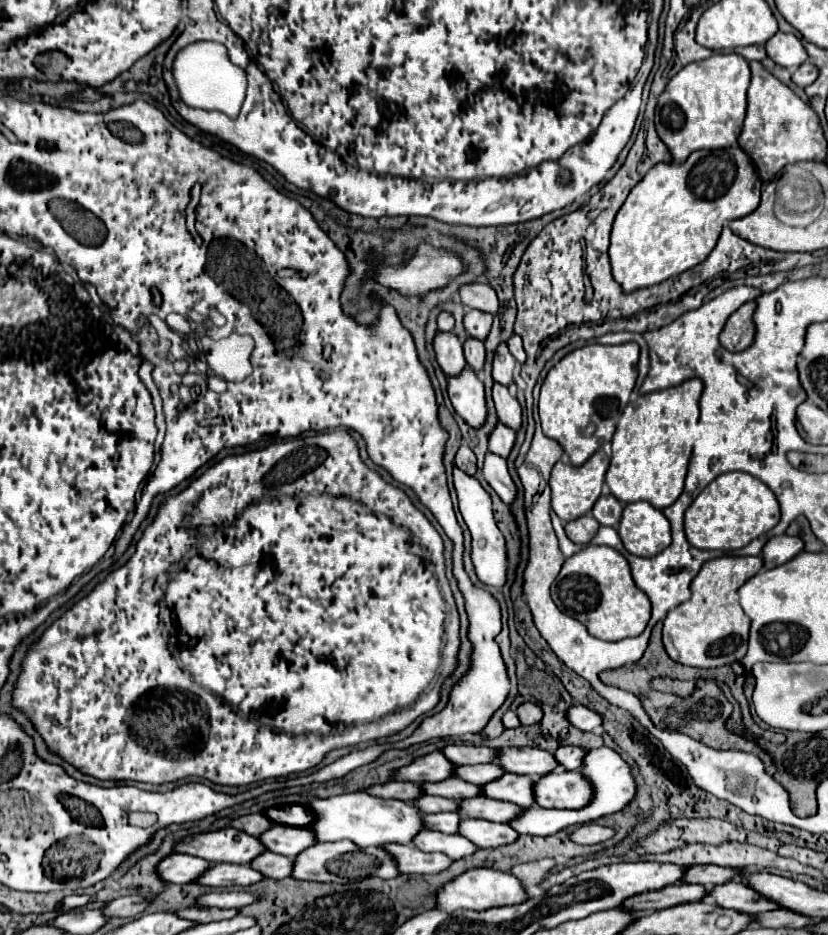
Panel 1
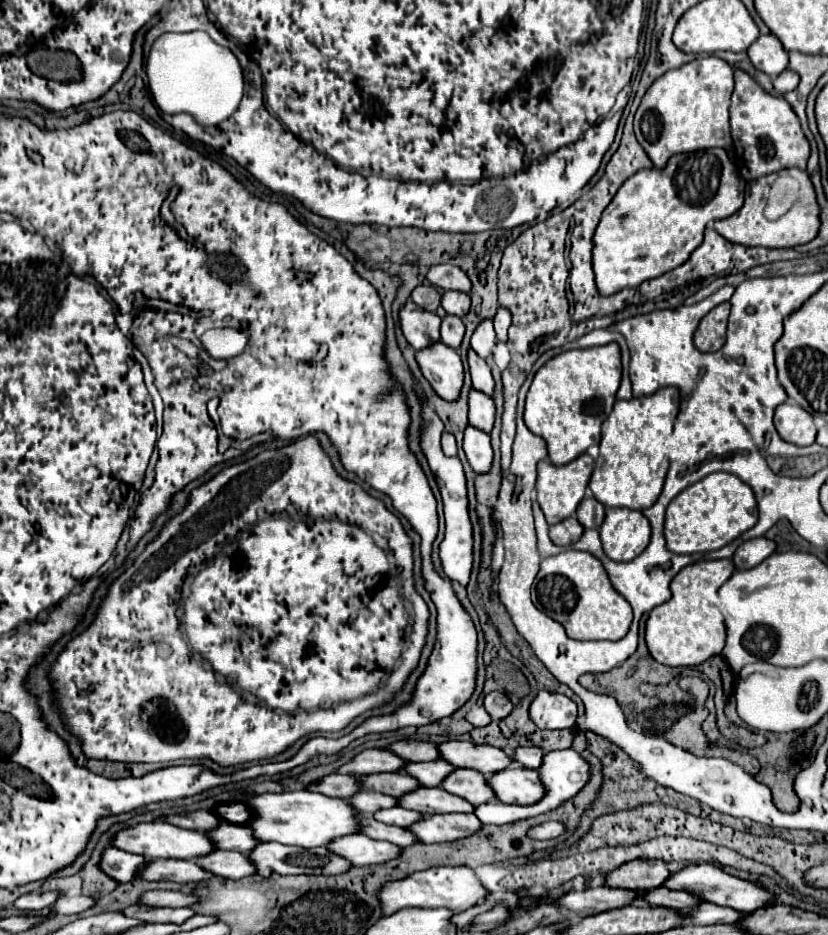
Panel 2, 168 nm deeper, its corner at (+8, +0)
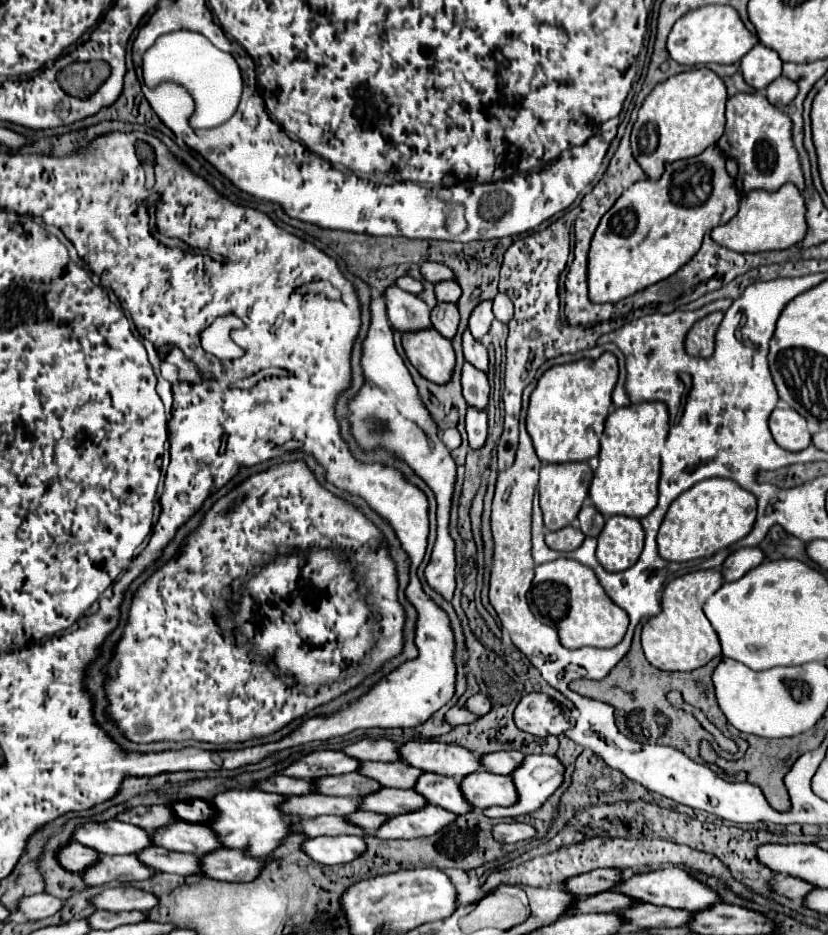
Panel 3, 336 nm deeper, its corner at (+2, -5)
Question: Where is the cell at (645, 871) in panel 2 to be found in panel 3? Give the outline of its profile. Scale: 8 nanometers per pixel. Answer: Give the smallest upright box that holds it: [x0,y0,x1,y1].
[565,869,621,895]

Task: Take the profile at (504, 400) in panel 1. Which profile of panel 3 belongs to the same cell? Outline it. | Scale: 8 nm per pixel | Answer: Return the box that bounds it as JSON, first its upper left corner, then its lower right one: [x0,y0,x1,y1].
[463,329,489,371]

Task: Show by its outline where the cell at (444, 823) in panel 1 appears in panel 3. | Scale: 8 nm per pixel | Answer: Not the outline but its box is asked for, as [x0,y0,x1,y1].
[345,811,387,831]

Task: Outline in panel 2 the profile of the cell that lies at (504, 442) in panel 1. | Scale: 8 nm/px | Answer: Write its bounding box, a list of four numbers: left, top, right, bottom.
[469,390,495,434]

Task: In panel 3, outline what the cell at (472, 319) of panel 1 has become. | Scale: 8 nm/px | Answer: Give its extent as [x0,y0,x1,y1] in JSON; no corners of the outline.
[435,281,461,303]

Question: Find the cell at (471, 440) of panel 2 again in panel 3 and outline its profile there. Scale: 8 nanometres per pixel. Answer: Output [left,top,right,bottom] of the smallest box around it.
[467,407,487,449]

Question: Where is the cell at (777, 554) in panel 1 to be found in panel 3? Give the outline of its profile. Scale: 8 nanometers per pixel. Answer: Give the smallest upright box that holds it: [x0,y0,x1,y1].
[721,547,765,581]

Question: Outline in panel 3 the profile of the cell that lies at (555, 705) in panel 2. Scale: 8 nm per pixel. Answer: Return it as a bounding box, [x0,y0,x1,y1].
[515,693,575,735]

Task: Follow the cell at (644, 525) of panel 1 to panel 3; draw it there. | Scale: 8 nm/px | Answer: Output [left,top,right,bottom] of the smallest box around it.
[597,517,645,571]

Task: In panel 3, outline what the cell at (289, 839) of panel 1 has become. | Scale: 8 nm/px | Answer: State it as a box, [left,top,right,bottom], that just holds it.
[151,821,221,855]

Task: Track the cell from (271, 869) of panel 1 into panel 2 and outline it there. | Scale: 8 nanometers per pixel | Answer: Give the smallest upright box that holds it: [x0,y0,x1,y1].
[195,850,257,880]

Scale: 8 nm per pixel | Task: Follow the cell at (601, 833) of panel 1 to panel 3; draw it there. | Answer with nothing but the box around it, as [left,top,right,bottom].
[493,823,535,843]

